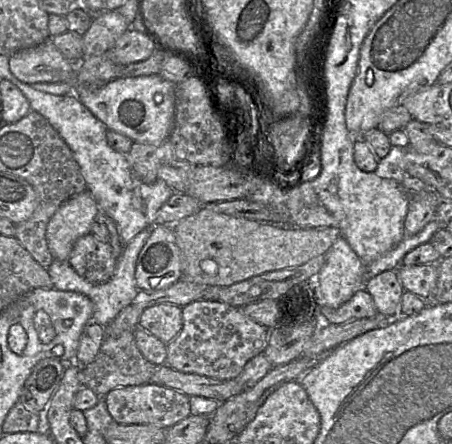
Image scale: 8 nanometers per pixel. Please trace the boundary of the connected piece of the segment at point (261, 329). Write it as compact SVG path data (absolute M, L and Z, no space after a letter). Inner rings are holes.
M196 300L182 307L183 327L179 335L167 344L166 365L183 372L204 375L214 379L235 379L246 363L263 353L268 345L271 329L247 317L239 307L220 301Z

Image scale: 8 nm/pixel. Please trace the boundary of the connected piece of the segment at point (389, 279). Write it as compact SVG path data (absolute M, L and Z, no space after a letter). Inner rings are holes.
M386 270L367 278L364 288L371 294L378 314L401 317L401 298L405 289L396 270Z

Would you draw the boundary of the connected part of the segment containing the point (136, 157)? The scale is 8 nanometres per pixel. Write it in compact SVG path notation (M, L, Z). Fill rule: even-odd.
M169 138L160 145L133 142L126 155L134 174L145 184L158 178L158 169L164 161L176 158Z

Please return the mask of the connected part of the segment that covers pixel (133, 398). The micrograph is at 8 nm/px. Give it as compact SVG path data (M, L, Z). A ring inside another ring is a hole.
M154 383L117 387L104 396L107 410L118 424L147 424L170 428L191 415L190 400L186 394Z

